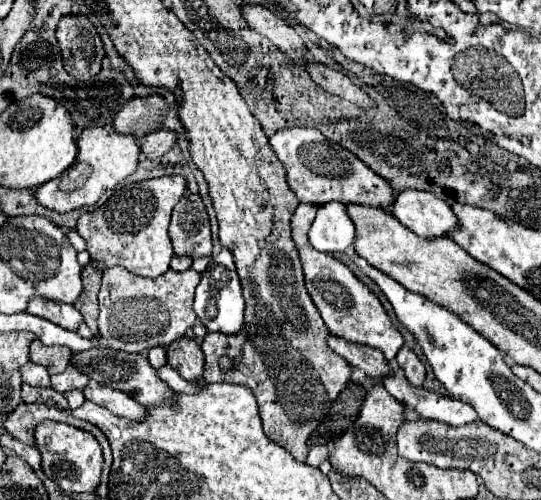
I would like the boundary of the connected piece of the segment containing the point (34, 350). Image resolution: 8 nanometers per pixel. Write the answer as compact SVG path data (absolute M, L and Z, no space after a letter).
M33 340L31 350L29 350L29 360L33 364L41 364L47 368L47 372L61 374L67 368L67 362L71 358L71 350L65 346L53 346L53 348L43 348L39 340Z

